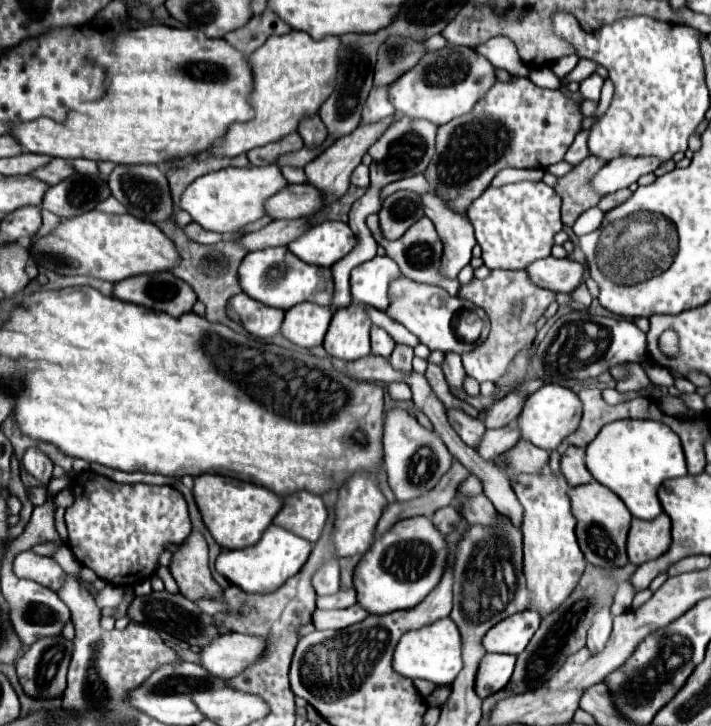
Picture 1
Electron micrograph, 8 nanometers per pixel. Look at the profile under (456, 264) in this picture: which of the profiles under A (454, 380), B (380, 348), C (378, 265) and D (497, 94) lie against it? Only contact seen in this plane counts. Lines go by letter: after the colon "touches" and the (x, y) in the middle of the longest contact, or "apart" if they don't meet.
A: apart
B: apart
C: apart
D: touches (447, 205)

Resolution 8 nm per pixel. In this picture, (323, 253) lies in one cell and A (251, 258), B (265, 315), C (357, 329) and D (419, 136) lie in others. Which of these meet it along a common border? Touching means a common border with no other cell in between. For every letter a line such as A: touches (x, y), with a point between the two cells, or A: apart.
A: touches (305, 261)
B: apart
C: apart
D: touches (352, 247)

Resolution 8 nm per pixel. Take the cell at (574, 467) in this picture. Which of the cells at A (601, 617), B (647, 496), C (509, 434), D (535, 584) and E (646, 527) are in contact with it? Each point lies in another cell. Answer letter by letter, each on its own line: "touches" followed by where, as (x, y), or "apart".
A: apart
B: touches (587, 466)
C: apart
D: touches (565, 478)
E: apart

